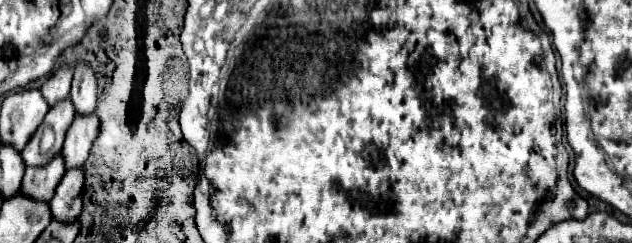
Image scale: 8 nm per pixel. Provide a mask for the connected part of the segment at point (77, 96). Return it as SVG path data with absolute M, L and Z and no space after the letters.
M77 64L73 72L73 86L71 86L71 102L75 106L75 114L87 116L95 112L97 102L97 80L93 70L87 64Z

